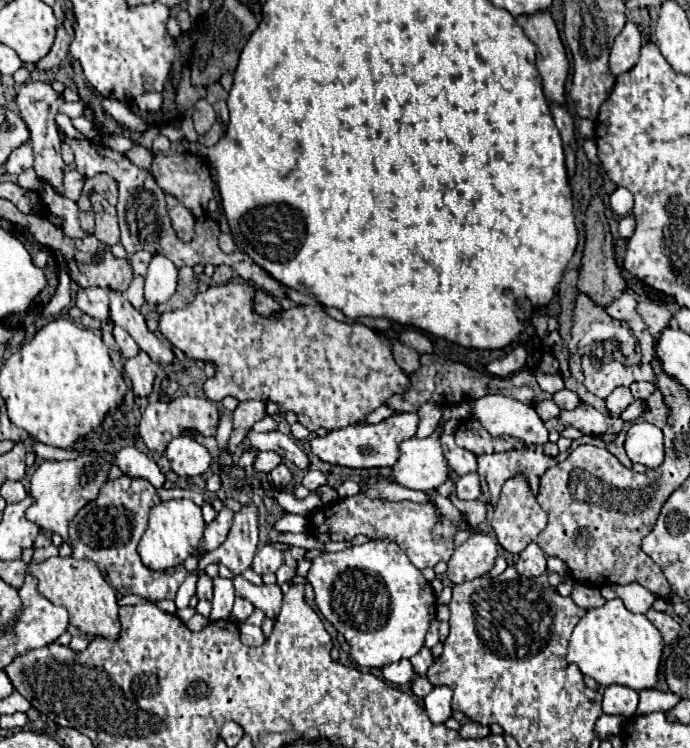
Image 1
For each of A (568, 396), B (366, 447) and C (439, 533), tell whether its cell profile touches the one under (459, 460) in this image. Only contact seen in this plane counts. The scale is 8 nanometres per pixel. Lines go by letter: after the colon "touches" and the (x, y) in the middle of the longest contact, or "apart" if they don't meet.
A: apart
B: apart
C: apart

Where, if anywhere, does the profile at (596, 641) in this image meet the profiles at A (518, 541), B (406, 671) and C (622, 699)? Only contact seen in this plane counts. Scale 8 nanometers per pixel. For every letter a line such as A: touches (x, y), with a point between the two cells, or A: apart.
A: apart
B: apart
C: touches (623, 686)

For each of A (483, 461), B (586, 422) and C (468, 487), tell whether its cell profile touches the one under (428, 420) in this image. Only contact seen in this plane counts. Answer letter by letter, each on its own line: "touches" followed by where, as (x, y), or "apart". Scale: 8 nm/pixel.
A: apart
B: apart
C: apart

